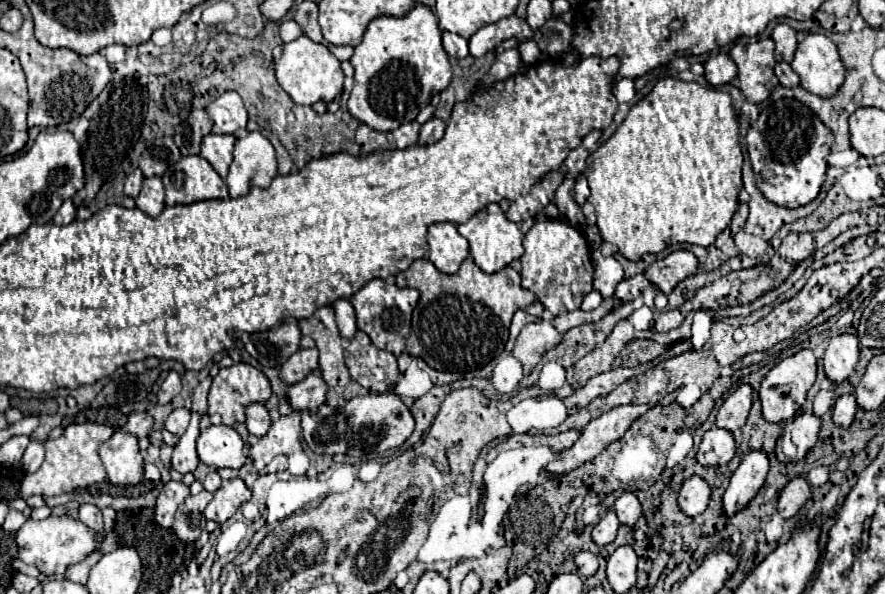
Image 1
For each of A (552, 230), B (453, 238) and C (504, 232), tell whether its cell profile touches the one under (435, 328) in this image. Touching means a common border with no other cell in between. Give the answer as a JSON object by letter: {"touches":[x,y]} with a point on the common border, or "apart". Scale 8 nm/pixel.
{"A":{"touches":[527,288]},"B":{"touches":[441,270]},"C":{"touches":[483,270]}}

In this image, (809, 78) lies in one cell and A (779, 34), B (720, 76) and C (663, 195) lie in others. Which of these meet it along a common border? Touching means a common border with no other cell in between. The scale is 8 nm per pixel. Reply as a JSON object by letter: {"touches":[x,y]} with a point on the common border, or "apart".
{"A":{"touches":[795,50]},"B":"apart","C":"apart"}

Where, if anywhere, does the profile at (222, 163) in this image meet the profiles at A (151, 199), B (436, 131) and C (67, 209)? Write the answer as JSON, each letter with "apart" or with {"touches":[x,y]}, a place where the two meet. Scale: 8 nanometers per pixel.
{"A":"apart","B":"apart","C":"apart"}

